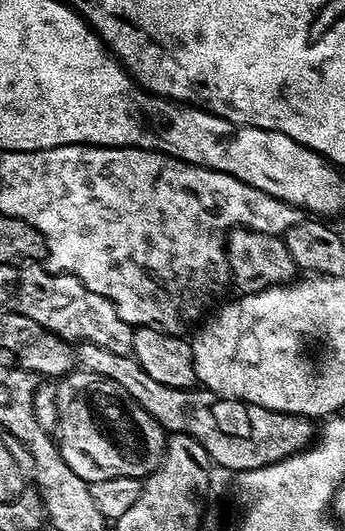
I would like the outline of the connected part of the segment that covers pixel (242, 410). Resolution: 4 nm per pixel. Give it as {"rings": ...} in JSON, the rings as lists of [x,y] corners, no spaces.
{"rings":[[[82,342],[77,345],[76,360],[85,371],[95,372],[97,376],[124,386],[124,390],[128,390],[128,394],[136,398],[136,402],[140,402],[140,406],[144,406],[144,410],[148,410],[148,414],[152,414],[167,433],[196,438],[196,442],[208,450],[211,461],[217,467],[219,464],[227,468],[231,474],[280,462],[311,447],[316,439],[316,424],[309,416],[268,410],[243,400],[227,400],[205,390],[164,386],[164,382],[156,382],[156,378],[144,374],[133,355],[112,354],[112,350]]]}

